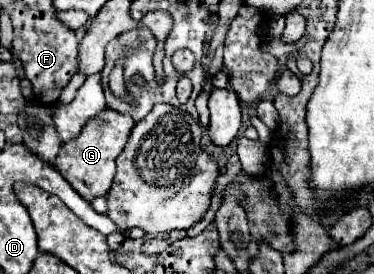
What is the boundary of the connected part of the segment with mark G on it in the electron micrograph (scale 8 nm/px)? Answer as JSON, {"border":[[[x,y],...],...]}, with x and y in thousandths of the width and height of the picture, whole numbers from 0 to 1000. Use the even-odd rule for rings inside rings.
{"border":[[[283,394],[257,431],[230,445],[230,460],[219,467],[214,496],[198,518],[171,526],[166,547],[155,555],[155,606],[150,606],[155,628],[235,737],[246,737],[262,715],[283,715],[294,701],[294,679],[305,664],[305,628],[310,628],[305,584],[326,555],[353,460],[358,460],[358,438],[348,431],[348,416],[316,416],[294,394]]]}

